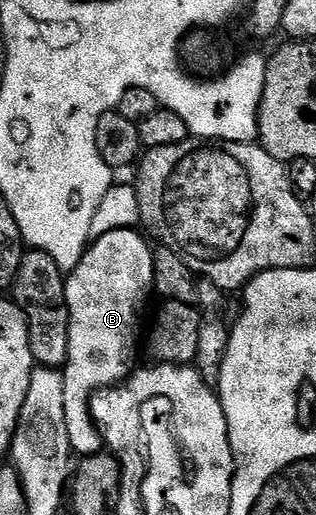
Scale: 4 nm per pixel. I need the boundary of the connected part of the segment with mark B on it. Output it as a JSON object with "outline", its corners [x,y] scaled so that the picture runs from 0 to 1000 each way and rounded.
{"outline":[[[421,443],[354,447],[354,454],[313,458],[275,480],[247,515],[209,536],[222,639],[215,695],[193,717],[203,734],[203,819],[215,819],[215,858],[225,872],[259,889],[297,885],[329,870],[316,835],[285,810],[285,775],[323,753],[358,753],[364,746],[383,746],[427,713],[424,689],[437,683],[437,635],[449,629],[449,604],[462,598],[462,581],[487,567],[487,493],[478,476],[462,476],[459,464],[465,460],[446,449]]]}

